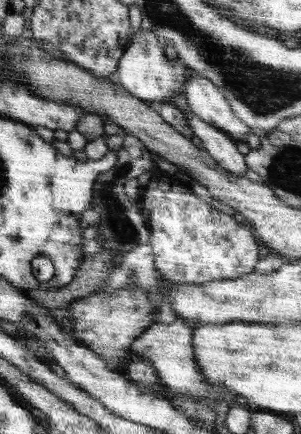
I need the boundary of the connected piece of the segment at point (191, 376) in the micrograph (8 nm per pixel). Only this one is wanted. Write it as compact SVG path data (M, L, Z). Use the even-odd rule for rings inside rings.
M177 318L170 324L153 324L132 345L130 356L132 360L147 360L153 364L157 375L160 377L160 385L168 393L187 395L190 398L224 398L230 402L239 399L236 392L232 392L223 386L214 386L205 382L205 376L201 375L201 366L198 366L196 352L192 350L193 328L186 325L185 319Z

